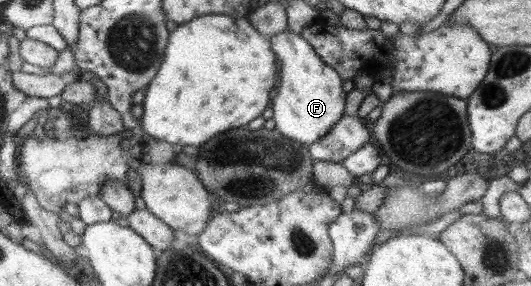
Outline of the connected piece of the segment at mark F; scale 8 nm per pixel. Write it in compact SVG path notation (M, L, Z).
M288 26L280 35L268 38L272 52L276 56L277 71L280 76L278 93L272 102L275 129L284 137L300 145L309 146L328 132L344 116L347 94L342 89L343 78L316 55L312 45L301 35L294 34Z

